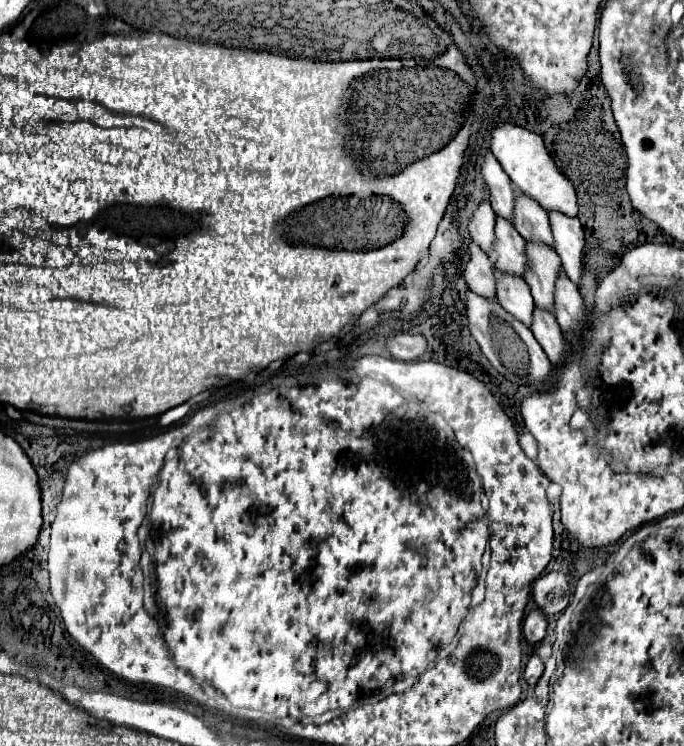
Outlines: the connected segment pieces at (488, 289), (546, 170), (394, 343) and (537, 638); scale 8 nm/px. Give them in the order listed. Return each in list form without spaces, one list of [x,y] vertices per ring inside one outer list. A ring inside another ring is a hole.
[[[471,242],[471,260],[467,262],[465,268],[465,282],[471,292],[497,302],[497,282],[495,282],[495,268],[489,256],[477,248],[477,244]]]
[[[503,124],[491,134],[491,152],[511,178],[513,186],[525,194],[527,198],[535,200],[547,212],[561,212],[565,216],[577,216],[577,194],[573,184],[559,172],[553,158],[547,154],[543,146],[543,138],[535,132],[529,132],[521,126]]]
[[[395,334],[387,340],[387,348],[393,358],[411,362],[427,352],[427,340],[415,334]]]
[[[535,608],[527,614],[523,622],[523,636],[529,644],[537,644],[545,638],[545,634],[547,634],[547,618],[539,608]]]

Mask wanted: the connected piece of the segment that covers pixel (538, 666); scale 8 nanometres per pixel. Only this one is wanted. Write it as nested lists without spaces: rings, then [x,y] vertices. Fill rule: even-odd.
[[[531,654],[529,662],[527,662],[525,670],[523,670],[523,678],[525,678],[525,682],[533,688],[533,686],[537,684],[537,680],[539,680],[541,672],[543,672],[543,660],[541,660],[537,654]]]

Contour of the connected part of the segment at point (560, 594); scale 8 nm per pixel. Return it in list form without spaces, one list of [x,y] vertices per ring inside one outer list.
[[[549,572],[533,582],[533,600],[545,614],[559,614],[571,600],[567,576],[563,572]]]

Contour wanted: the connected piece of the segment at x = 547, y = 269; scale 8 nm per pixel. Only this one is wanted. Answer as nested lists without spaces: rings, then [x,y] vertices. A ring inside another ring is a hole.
[[[527,244],[529,260],[533,260],[533,268],[529,268],[529,280],[525,280],[535,298],[535,306],[541,310],[553,310],[555,300],[555,282],[561,274],[561,260],[551,248],[533,248]]]

